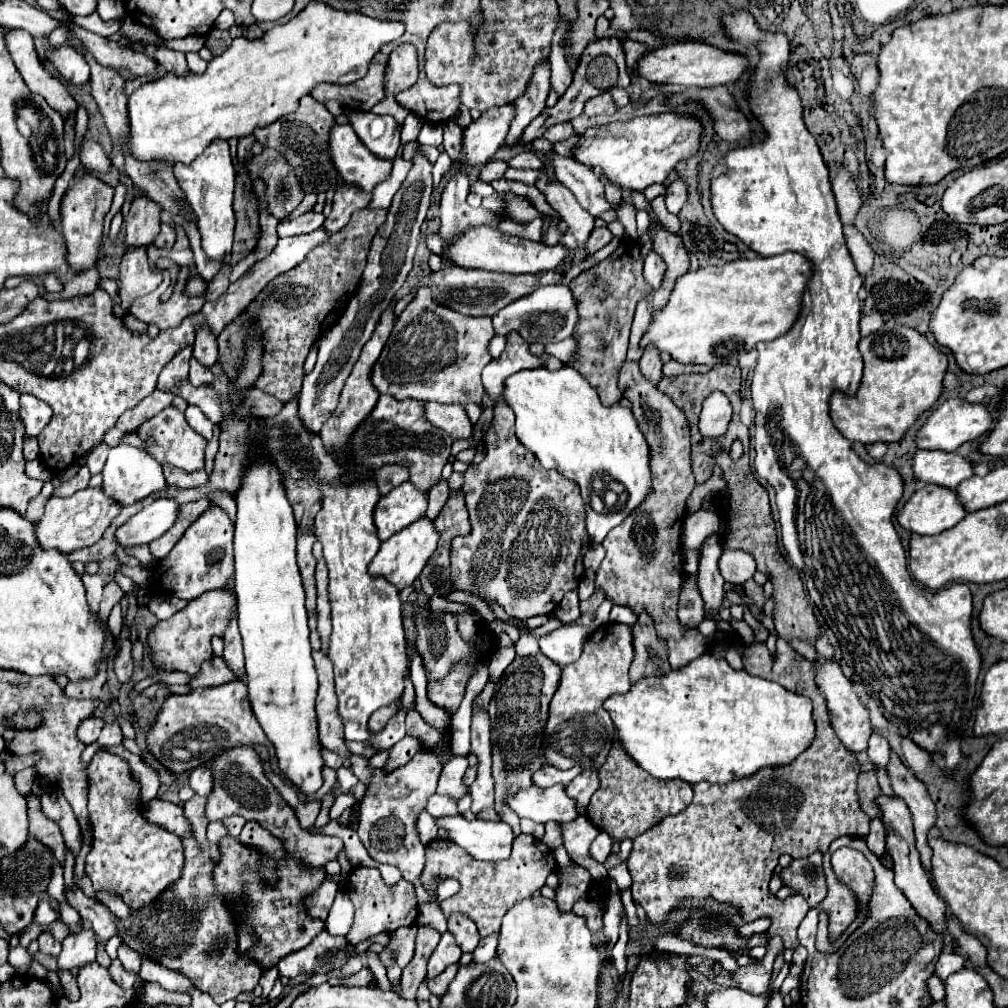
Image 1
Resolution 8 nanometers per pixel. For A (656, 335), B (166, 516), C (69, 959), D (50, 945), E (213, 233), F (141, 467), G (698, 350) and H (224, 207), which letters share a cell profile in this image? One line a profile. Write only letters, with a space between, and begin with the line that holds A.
A G
B
C
D
E H
F

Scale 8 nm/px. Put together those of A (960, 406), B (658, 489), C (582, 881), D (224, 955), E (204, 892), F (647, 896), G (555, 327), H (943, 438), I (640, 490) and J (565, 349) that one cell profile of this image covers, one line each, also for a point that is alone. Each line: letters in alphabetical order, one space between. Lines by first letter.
A H
B
C
D E
F
G
I
J

